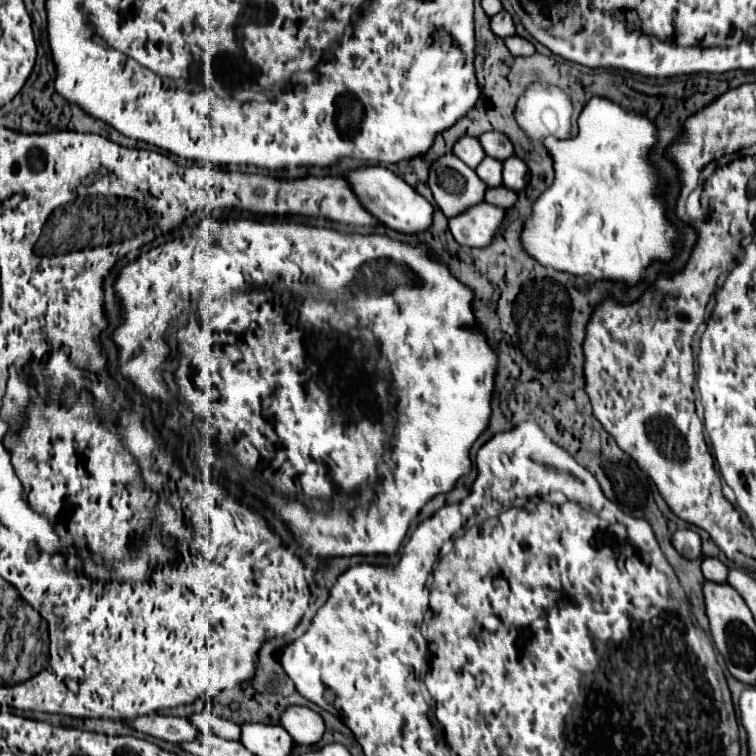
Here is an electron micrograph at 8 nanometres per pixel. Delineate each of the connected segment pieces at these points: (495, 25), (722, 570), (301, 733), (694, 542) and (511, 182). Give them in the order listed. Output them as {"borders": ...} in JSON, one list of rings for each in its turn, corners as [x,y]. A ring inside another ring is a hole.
{"borders":[[[[499,11],[497,15],[493,15],[493,17],[491,17],[491,31],[493,31],[497,37],[501,37],[501,39],[515,35],[515,27],[513,27],[511,15],[509,15],[507,11]]],[[[705,557],[701,563],[701,571],[703,571],[703,577],[713,583],[727,581],[727,573],[729,573],[729,569],[715,557]]],[[[287,707],[279,719],[279,725],[287,729],[295,743],[301,745],[313,745],[325,733],[323,719],[309,707]]],[[[677,529],[671,535],[671,545],[677,549],[677,553],[685,559],[695,559],[701,555],[701,539],[691,529]]],[[[515,155],[503,161],[503,185],[513,191],[521,191],[527,185],[527,165]]]]}

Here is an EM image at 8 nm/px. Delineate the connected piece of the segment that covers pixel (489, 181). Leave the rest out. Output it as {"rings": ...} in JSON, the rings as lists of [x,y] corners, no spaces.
{"rings":[[[485,157],[481,165],[477,165],[475,173],[487,187],[499,187],[501,185],[501,161]]]}

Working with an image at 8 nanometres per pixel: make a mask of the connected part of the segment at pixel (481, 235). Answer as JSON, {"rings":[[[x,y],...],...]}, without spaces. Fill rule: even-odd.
{"rings":[[[479,203],[451,217],[449,229],[459,245],[483,247],[493,241],[503,217],[505,217],[505,209],[489,203]]]}

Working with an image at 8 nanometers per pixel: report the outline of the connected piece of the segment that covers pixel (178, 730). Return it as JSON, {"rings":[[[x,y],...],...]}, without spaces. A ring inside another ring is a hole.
{"rings":[[[153,713],[153,715],[135,717],[125,723],[139,733],[145,733],[145,735],[169,741],[169,743],[191,741],[199,735],[199,731],[185,717],[163,717],[163,715]]]}

